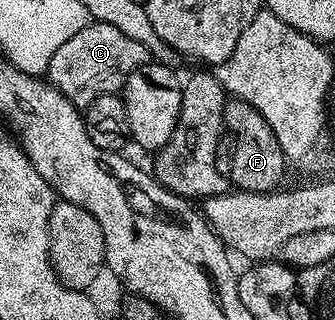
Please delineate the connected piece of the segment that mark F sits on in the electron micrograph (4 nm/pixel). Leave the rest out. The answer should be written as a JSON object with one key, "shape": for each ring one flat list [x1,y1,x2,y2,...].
{"shape":[[231,98,224,109,222,122,225,134,229,138,230,135,234,138,234,148,230,151,230,171,228,167,228,178,231,184,239,191,251,191,252,193,269,193,279,190,283,186,282,178,286,175,288,160,280,149,280,141,276,141,276,133,268,129,268,121,264,121,264,117,260,117,260,113,256,113,256,109,252,109,252,105,248,105,244,100]]}

